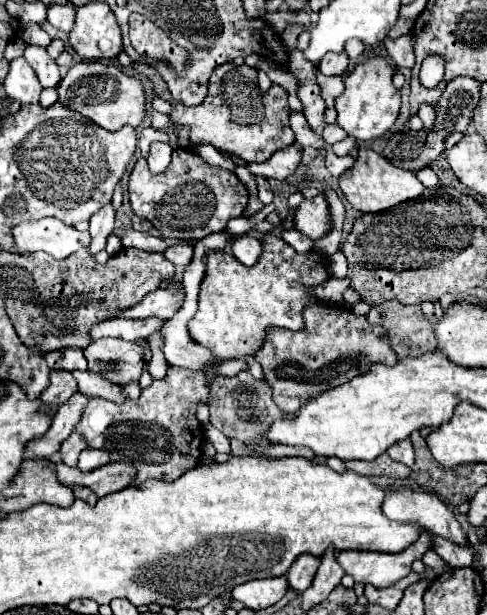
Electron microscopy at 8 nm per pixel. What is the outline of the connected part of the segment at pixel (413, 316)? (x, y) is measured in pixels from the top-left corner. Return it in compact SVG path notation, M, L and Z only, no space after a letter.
M396 300L372 306L368 322L386 328L390 348L400 356L422 356L436 350L432 322L422 316L420 306L404 306Z

